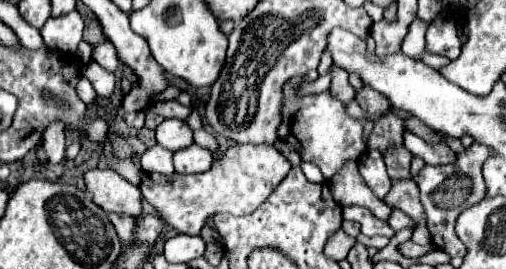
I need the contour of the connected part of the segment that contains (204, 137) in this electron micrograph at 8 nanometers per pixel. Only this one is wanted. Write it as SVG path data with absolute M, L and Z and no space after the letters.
M198 130L198 132L194 132L194 138L196 138L196 142L198 142L200 146L208 148L208 150L214 154L214 158L218 158L218 156L216 156L218 142L216 142L216 138L214 138L210 132L206 132L206 130Z

